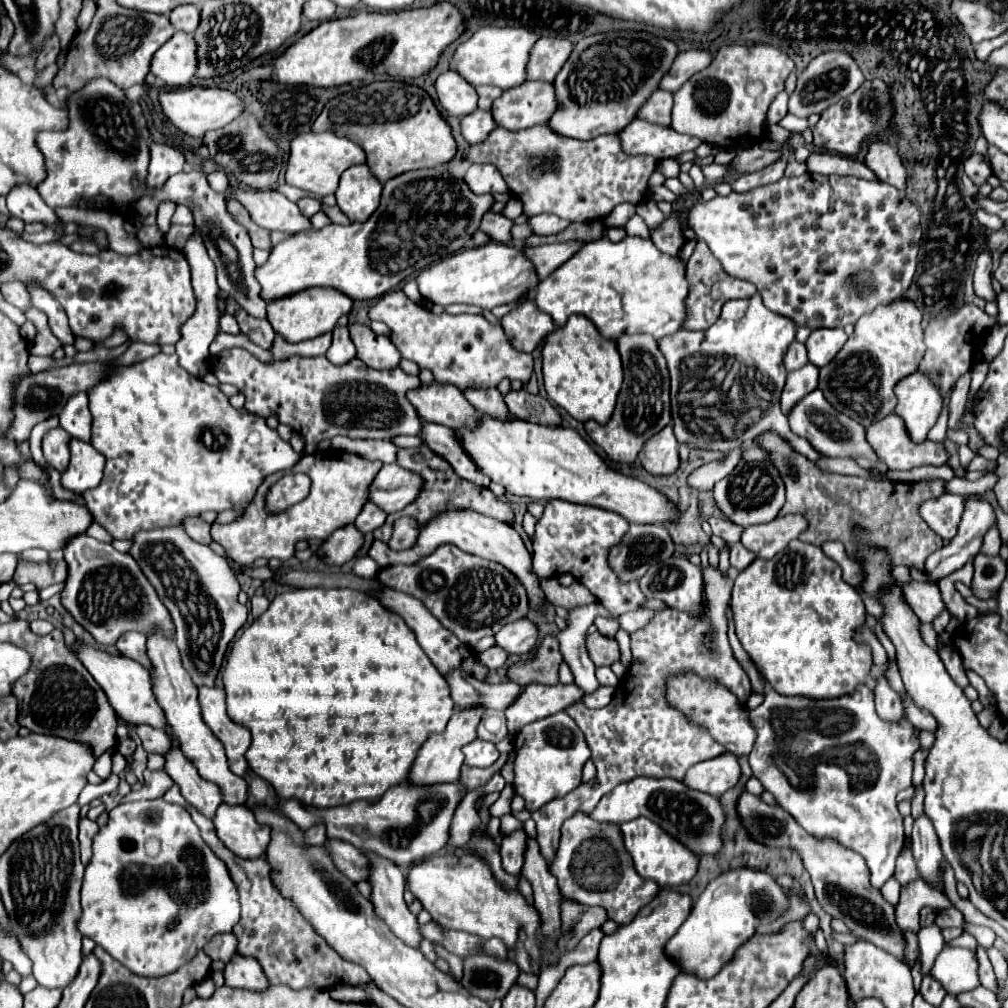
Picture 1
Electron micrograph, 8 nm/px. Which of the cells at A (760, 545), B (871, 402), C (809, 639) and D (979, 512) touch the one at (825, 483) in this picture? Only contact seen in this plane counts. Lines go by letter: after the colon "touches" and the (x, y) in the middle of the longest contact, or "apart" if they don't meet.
A: touches (804, 516)
B: apart
C: touches (808, 544)
D: touches (928, 555)

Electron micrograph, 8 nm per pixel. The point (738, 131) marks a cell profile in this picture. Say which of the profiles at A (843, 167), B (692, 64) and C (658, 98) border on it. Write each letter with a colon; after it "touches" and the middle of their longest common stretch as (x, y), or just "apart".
A: apart
B: touches (696, 73)
C: touches (672, 109)

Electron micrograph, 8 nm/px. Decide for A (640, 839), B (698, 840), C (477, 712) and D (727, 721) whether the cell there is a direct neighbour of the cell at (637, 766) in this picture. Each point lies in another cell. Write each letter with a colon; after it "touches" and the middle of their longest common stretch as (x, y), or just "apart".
A: apart
B: touches (632, 779)
C: apart
D: touches (687, 716)

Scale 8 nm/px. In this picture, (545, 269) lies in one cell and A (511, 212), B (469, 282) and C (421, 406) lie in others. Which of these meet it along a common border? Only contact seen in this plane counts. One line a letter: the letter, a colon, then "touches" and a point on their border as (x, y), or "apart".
A: apart
B: touches (530, 262)
C: apart

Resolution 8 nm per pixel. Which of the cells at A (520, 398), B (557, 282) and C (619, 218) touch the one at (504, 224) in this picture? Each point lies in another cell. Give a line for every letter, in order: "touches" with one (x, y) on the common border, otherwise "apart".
A: apart
B: apart
C: apart

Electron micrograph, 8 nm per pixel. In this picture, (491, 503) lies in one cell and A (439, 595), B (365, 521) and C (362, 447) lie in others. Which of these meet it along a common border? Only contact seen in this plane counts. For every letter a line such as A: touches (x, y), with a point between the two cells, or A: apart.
A: apart
B: touches (381, 524)
C: touches (394, 454)

